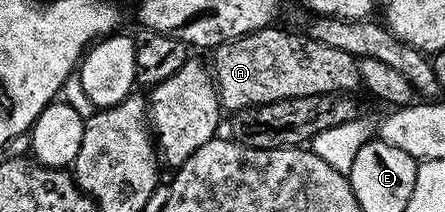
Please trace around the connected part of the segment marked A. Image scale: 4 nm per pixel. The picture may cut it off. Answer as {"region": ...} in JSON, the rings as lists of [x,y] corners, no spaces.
{"region":[[[272,24],[249,36],[241,36],[237,40],[215,47],[213,51],[215,59],[212,62],[210,60],[209,66],[213,71],[213,79],[224,111],[234,112],[250,106],[273,104],[277,100],[289,100],[301,96],[346,94],[360,89],[359,64],[355,56],[339,48],[319,43],[306,33],[294,34],[291,30],[278,30],[277,27],[278,25]]]}

